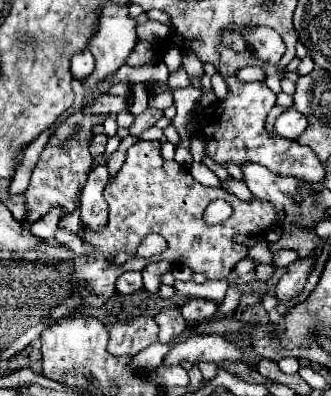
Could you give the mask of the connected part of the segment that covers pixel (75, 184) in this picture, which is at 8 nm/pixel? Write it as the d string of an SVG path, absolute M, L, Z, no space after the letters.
M82 106L76 112L72 112L66 120L62 120L62 124L52 132L52 136L50 136L48 144L44 146L40 160L32 172L30 186L24 192L24 198L26 198L24 222L34 224L34 222L42 220L54 206L62 208L62 216L68 216L76 210L80 190L86 184L88 174L92 172L92 156L88 152L88 146L94 138L92 128L98 124L104 124L106 118L108 118L108 114L84 114L84 106Z

